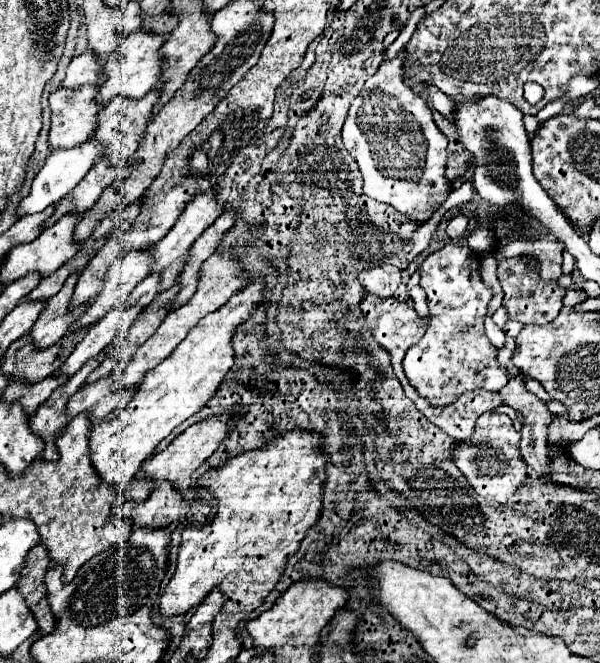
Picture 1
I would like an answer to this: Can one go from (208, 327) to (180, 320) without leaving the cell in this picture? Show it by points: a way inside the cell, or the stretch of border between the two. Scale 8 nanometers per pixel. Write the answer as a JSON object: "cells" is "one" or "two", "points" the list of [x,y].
{"cells":"two","points":[[176,348],[186,338],[186,335],[189,334],[194,325],[197,325],[207,314],[212,314],[215,310],[225,305]]}

